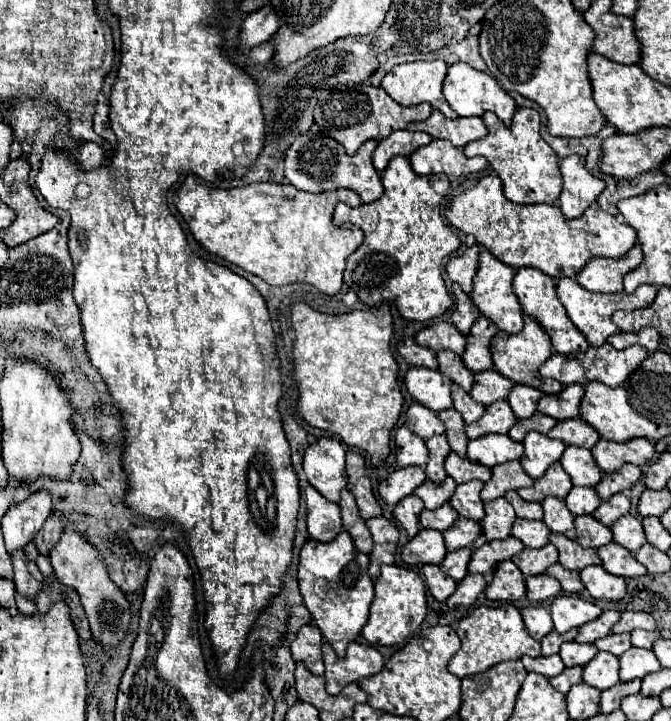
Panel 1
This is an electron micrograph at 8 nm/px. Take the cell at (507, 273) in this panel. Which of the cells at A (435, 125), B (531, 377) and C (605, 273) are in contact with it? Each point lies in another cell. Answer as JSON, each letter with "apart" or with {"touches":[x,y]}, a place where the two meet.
{"A":"apart","B":{"touches":[514,333]},"C":"apart"}

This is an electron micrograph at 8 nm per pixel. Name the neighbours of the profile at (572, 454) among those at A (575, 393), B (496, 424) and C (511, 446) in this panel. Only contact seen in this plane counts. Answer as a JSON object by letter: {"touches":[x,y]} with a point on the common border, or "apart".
{"A":"apart","B":"apart","C":"apart"}

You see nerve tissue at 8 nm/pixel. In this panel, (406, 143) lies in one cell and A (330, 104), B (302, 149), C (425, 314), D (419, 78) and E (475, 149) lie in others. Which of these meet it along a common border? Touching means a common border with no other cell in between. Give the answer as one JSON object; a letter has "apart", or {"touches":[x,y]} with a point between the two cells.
{"A":{"touches":[392,132]},"B":{"touches":[372,160]},"C":{"touches":[392,159]},"D":"apart","E":"apart"}

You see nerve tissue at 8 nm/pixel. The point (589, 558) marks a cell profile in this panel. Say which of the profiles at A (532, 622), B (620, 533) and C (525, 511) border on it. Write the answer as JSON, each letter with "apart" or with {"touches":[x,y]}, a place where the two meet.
{"A":"apart","B":"apart","C":"apart"}

